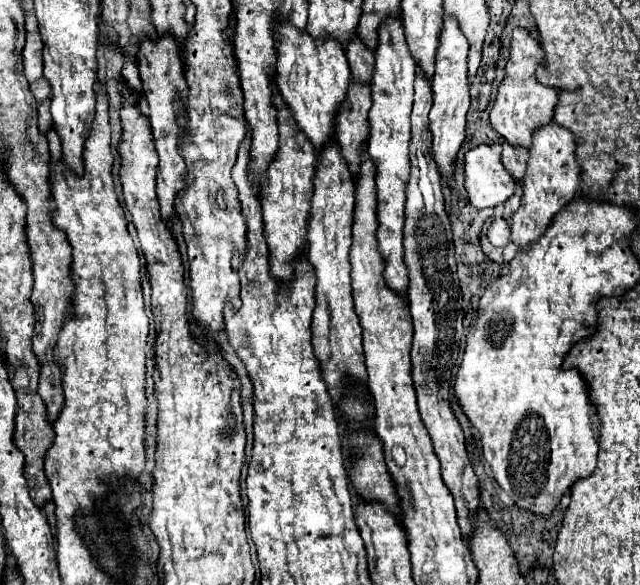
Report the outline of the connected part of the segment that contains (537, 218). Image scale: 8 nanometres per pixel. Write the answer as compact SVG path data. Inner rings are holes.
M549 123L537 129L533 137L533 147L529 149L527 175L523 183L523 199L517 213L511 217L511 243L519 249L529 247L539 241L539 237L547 231L557 215L567 203L573 201L581 183L581 167L577 167L577 159L573 157L573 135L557 123Z

